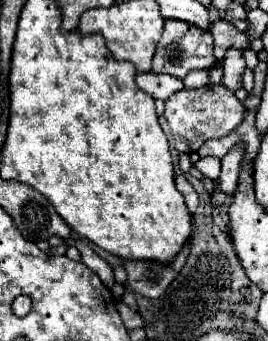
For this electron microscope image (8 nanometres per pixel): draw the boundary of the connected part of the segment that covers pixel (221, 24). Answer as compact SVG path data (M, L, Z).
M218 21L210 27L212 35L214 35L214 57L220 61L224 57L224 53L228 51L228 47L234 47L234 49L248 49L250 43L248 43L248 37L238 31L232 23L228 21Z

